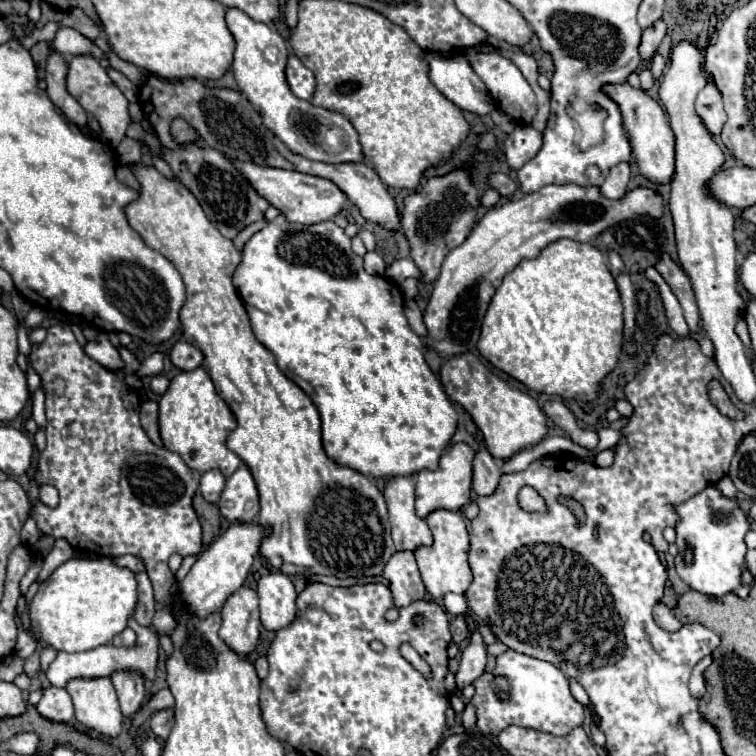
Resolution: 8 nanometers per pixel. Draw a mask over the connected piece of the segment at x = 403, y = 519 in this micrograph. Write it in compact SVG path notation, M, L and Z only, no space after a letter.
M412 475L390 477L384 485L384 499L388 505L392 525L392 539L398 551L414 551L418 545L432 543L432 533L426 521L416 515L414 489L416 481Z

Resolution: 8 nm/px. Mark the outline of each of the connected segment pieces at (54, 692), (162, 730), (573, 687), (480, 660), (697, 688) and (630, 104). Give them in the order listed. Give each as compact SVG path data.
M46 687L42 691L42 699L36 705L38 713L50 721L58 721L58 723L68 723L74 717L74 705L72 705L72 697L64 687Z
M160 709L152 713L150 729L158 739L166 739L172 725L174 725L174 709Z
M568 679L568 683L570 683L570 691L572 691L572 695L574 695L582 705L590 705L590 699L588 699L588 693L584 691L584 687L582 687L576 679Z
M474 631L470 637L470 643L462 649L460 669L456 671L458 693L462 693L462 689L470 685L476 677L480 677L484 673L484 667L486 667L486 645L482 641L482 635Z
M710 655L708 657L704 657L696 667L694 667L694 671L692 671L692 679L690 679L690 693L692 693L692 697L696 697L696 699L700 699L702 695L704 695L704 677L702 677L702 673L704 673L704 669L710 665Z
M608 83L602 87L602 93L606 93L622 113L624 131L630 137L632 153L636 157L640 173L656 183L670 181L674 173L674 133L662 107L644 89L634 89L630 83Z

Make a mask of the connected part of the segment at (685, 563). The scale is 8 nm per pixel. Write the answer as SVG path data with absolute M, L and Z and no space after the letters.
M708 485L704 491L694 495L676 507L682 521L676 525L676 571L682 581L704 595L722 597L742 587L742 569L746 557L744 537L750 531L748 515L740 509L736 499L724 497L716 485Z

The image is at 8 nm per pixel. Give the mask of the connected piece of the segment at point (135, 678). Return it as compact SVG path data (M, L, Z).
M136 669L112 673L112 683L118 693L120 709L124 715L134 715L144 701L144 677Z

